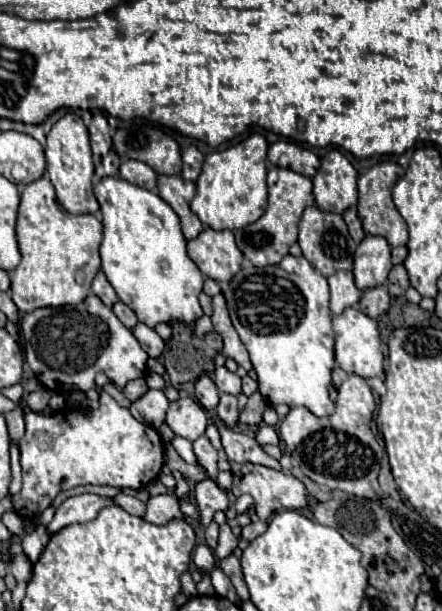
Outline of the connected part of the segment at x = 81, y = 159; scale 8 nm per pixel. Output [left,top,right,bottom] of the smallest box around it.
[46,112,100,214]

